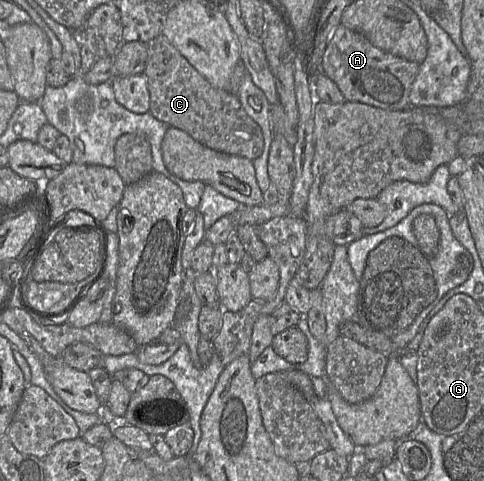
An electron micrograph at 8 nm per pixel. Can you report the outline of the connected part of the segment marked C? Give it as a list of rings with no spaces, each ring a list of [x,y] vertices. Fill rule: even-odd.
[[[160,34],[147,44],[148,58],[143,74],[150,94],[149,112],[156,119],[185,131],[202,145],[218,152],[250,160],[262,154],[262,130],[246,113],[237,94],[209,83],[165,36]]]

